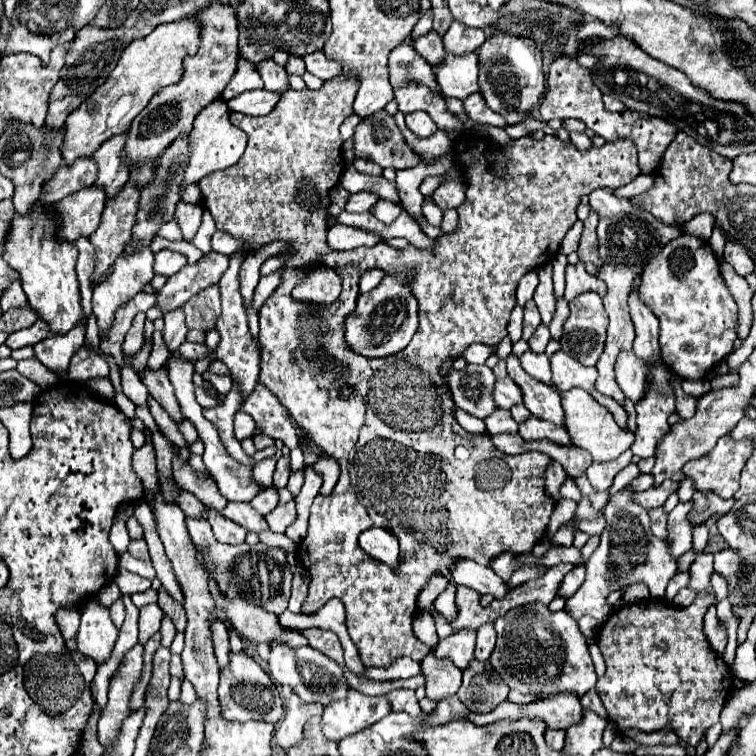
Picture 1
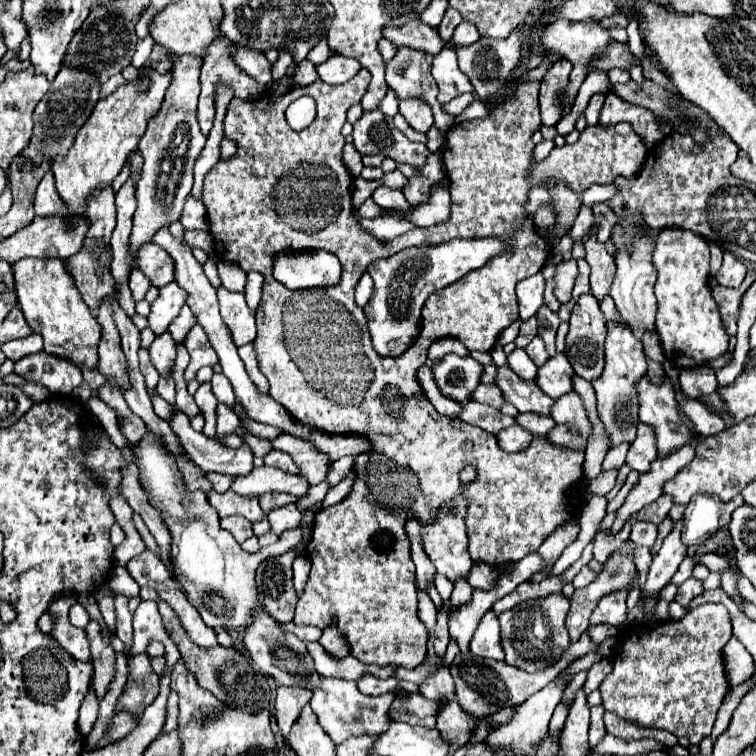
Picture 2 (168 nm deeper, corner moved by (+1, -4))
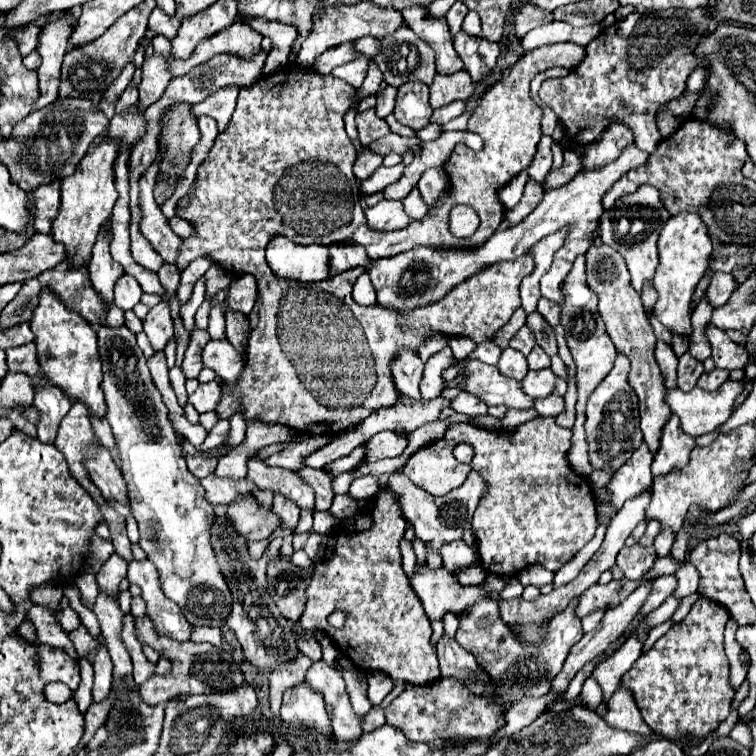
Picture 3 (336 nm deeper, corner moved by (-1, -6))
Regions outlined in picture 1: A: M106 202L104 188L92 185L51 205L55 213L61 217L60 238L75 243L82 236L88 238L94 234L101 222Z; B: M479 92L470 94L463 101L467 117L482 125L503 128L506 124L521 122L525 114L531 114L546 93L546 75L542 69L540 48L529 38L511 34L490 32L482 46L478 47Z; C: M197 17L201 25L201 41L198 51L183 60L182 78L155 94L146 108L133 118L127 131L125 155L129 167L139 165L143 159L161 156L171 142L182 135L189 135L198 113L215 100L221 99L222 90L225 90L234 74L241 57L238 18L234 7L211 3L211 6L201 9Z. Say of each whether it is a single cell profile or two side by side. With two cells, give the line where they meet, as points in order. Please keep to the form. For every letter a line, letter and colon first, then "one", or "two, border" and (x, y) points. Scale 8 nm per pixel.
A: one
B: two, border (479, 92), (485, 103), (492, 110), (500, 113), (507, 123)
C: one

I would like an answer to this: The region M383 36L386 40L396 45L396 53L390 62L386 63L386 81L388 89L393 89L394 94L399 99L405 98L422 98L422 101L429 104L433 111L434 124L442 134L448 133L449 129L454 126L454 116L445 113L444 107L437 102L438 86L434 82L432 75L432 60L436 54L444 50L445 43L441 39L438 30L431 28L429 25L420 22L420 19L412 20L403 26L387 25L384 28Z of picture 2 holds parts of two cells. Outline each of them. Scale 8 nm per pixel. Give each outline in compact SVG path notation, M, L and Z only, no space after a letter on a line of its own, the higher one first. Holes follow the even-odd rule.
M420 19L412 20L403 26L387 25L383 36L393 42L396 47L408 46L409 49L422 50L434 57L444 50L445 43L441 39L438 30L420 22Z
M408 46L396 47L395 56L386 63L386 81L388 82L388 89L393 89L397 98L422 98L422 101L427 102L433 111L435 126L442 134L446 134L454 126L454 116L445 113L442 104L437 102L438 86L432 75L433 57L422 50L409 49Z

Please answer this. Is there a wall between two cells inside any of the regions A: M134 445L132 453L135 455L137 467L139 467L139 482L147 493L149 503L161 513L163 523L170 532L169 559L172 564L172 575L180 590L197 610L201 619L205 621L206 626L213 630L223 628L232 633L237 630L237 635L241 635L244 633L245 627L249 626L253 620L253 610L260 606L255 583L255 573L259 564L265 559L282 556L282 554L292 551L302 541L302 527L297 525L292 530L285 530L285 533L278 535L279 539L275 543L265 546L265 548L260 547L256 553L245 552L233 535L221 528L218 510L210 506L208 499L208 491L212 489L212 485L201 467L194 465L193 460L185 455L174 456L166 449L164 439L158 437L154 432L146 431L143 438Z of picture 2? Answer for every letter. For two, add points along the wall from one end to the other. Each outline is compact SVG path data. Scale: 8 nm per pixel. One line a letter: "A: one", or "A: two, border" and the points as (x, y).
A: two, border (176, 456), (174, 460), (182, 474), (184, 484), (191, 490), (201, 489), (207, 493)

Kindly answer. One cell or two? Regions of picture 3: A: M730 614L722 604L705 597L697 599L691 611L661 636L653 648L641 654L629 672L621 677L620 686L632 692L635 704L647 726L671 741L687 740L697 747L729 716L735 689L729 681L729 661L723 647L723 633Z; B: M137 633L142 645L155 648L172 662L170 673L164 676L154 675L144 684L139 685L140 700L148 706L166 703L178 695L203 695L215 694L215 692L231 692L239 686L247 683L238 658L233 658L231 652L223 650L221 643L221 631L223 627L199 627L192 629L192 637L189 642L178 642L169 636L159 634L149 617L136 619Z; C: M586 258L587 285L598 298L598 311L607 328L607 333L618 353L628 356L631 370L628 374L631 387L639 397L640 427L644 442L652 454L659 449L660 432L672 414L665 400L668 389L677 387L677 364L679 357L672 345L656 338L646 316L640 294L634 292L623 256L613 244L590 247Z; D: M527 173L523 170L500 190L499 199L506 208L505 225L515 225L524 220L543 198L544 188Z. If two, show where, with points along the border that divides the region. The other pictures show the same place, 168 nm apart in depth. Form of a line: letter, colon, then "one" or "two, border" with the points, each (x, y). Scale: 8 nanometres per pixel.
A: one
B: two, border (191, 641), (207, 642), (212, 645), (222, 646)
C: two, border (657, 340), (654, 345), (654, 357), (660, 367), (660, 372), (667, 389)
D: two, border (529, 178), (519, 200), (512, 207), (506, 209)

